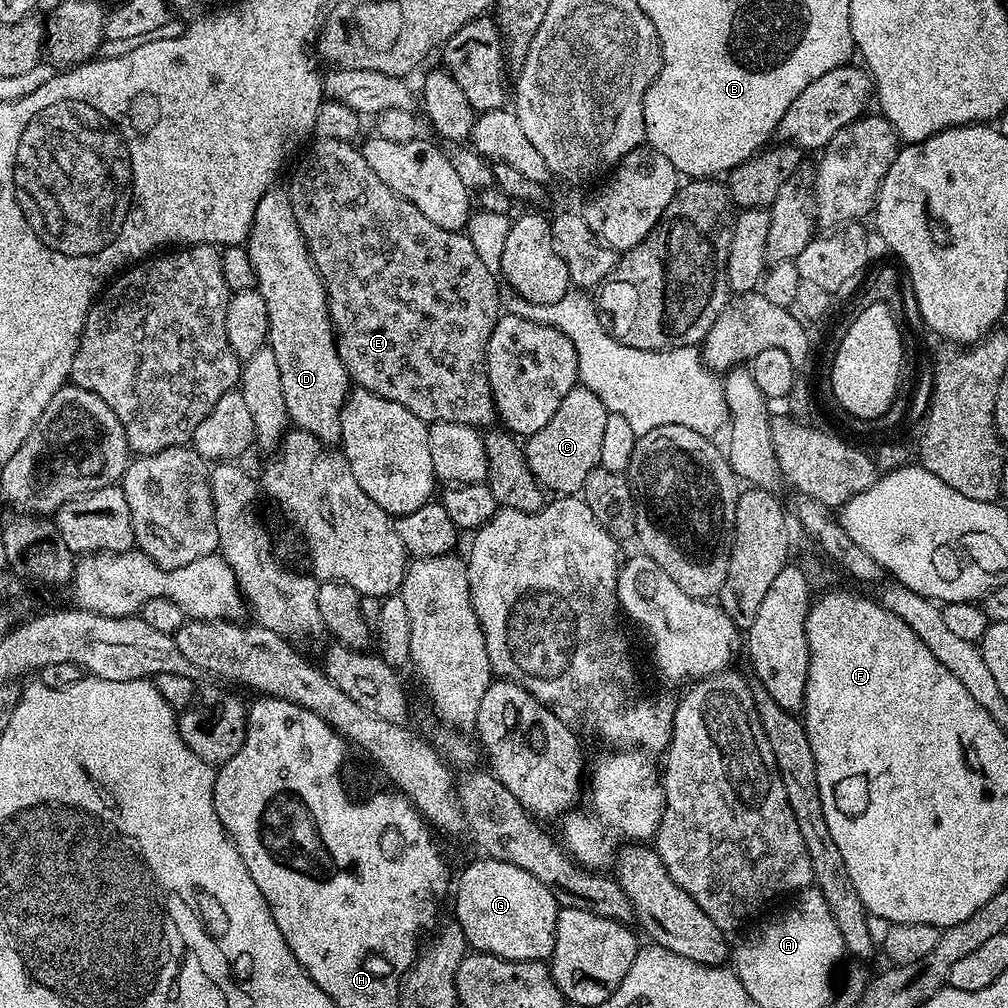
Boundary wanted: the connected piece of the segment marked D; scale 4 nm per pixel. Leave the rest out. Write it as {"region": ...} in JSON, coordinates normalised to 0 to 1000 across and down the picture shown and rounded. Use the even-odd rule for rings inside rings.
{"region":[[[272,185],[264,192],[260,192],[260,200],[256,200],[256,208],[252,208],[252,220],[246,229],[244,247],[247,252],[251,271],[254,274],[253,287],[260,292],[264,300],[264,312],[266,313],[266,340],[265,344],[272,347],[272,355],[276,355],[276,371],[280,371],[280,395],[284,395],[284,407],[287,418],[293,424],[302,429],[307,429],[312,435],[317,437],[322,442],[333,442],[337,438],[337,408],[345,395],[347,378],[343,363],[339,363],[339,355],[333,346],[333,331],[329,328],[329,317],[325,314],[325,293],[321,287],[315,268],[310,263],[310,257],[306,255],[306,245],[300,236],[300,228],[296,228],[296,216],[292,216],[292,208],[288,204],[288,196],[281,186]]]}

